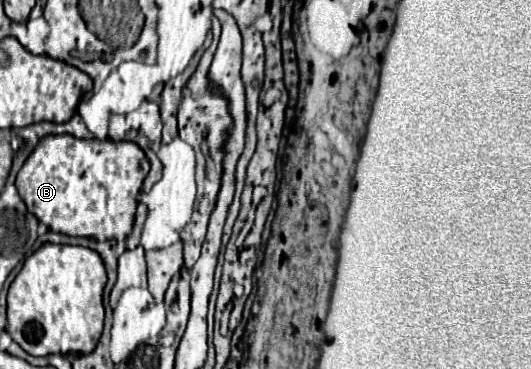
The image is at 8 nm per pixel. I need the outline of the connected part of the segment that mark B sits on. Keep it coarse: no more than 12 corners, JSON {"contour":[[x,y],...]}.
{"contour":[[46,135],[16,189],[48,229],[124,241],[132,141]]}

